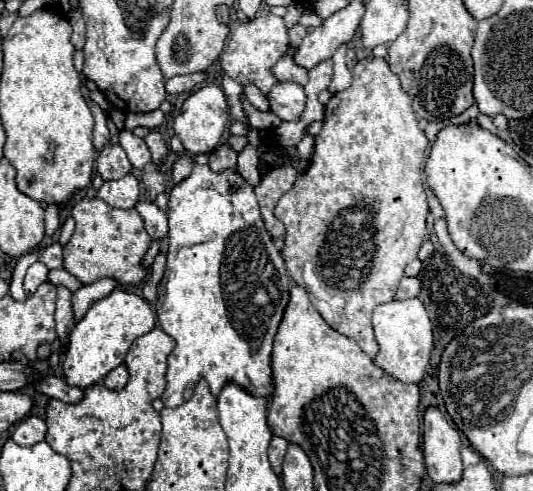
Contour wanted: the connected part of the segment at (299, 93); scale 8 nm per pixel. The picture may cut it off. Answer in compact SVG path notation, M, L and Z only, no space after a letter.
M277 83L271 93L269 93L269 103L271 103L271 111L279 117L279 119L287 119L287 121L299 121L303 109L305 109L305 91L299 83Z

